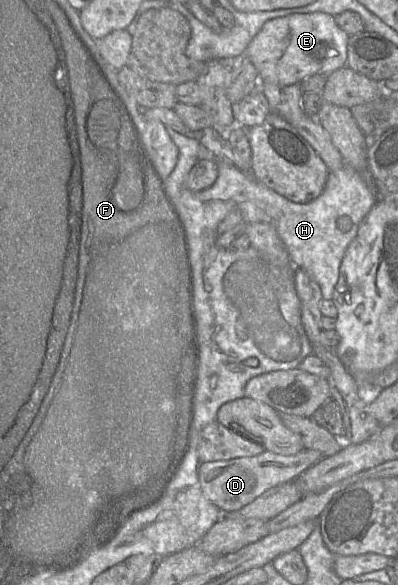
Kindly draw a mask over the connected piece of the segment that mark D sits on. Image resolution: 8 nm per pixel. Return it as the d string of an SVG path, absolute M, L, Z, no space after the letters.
M308 449L295 455L279 455L265 450L253 457L201 463L199 482L204 496L223 513L236 512L266 491L294 481L322 458L324 457L318 451Z

